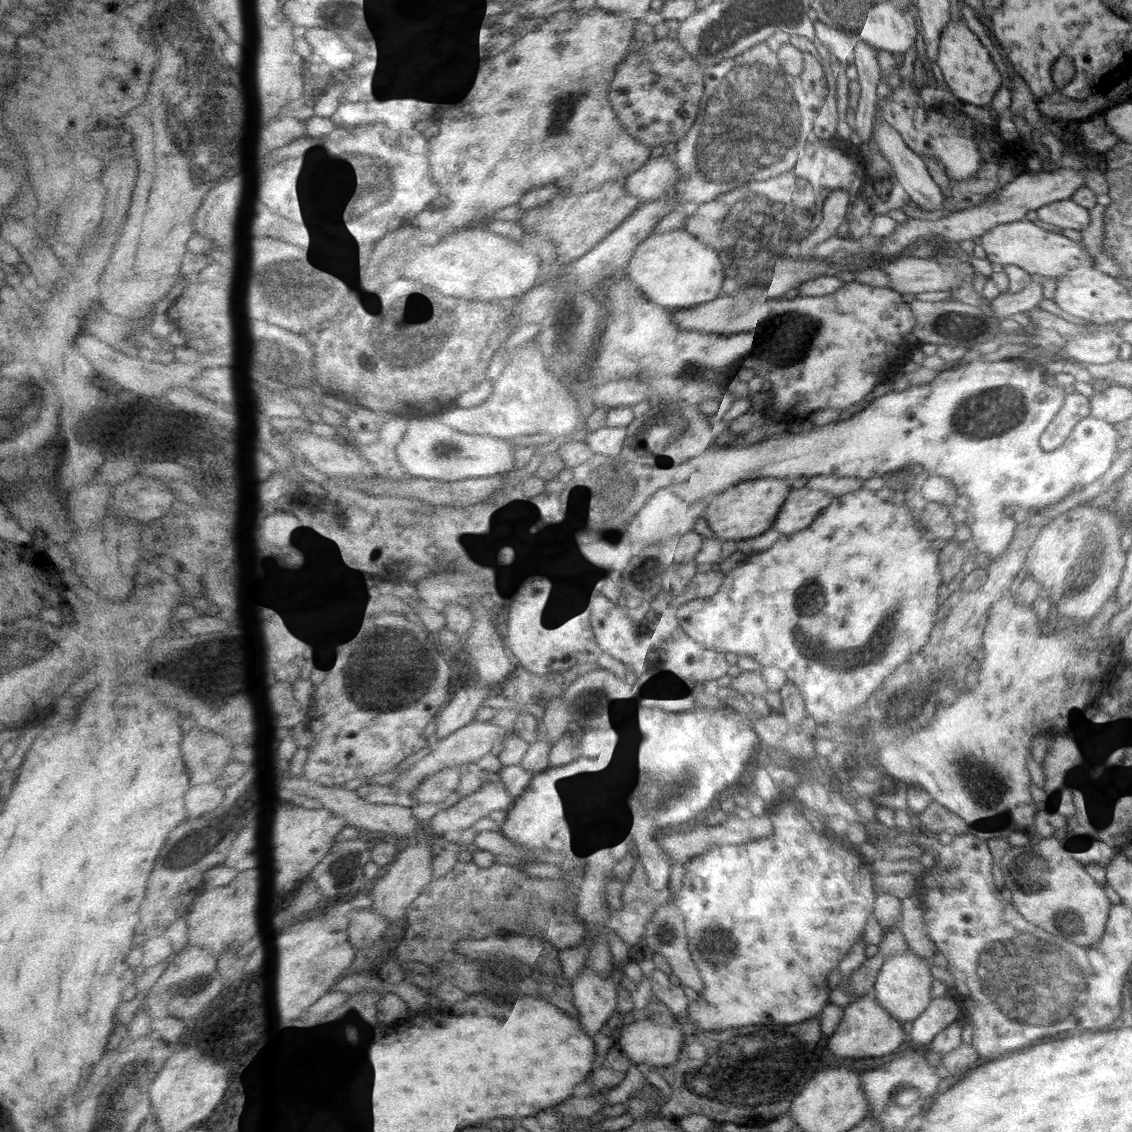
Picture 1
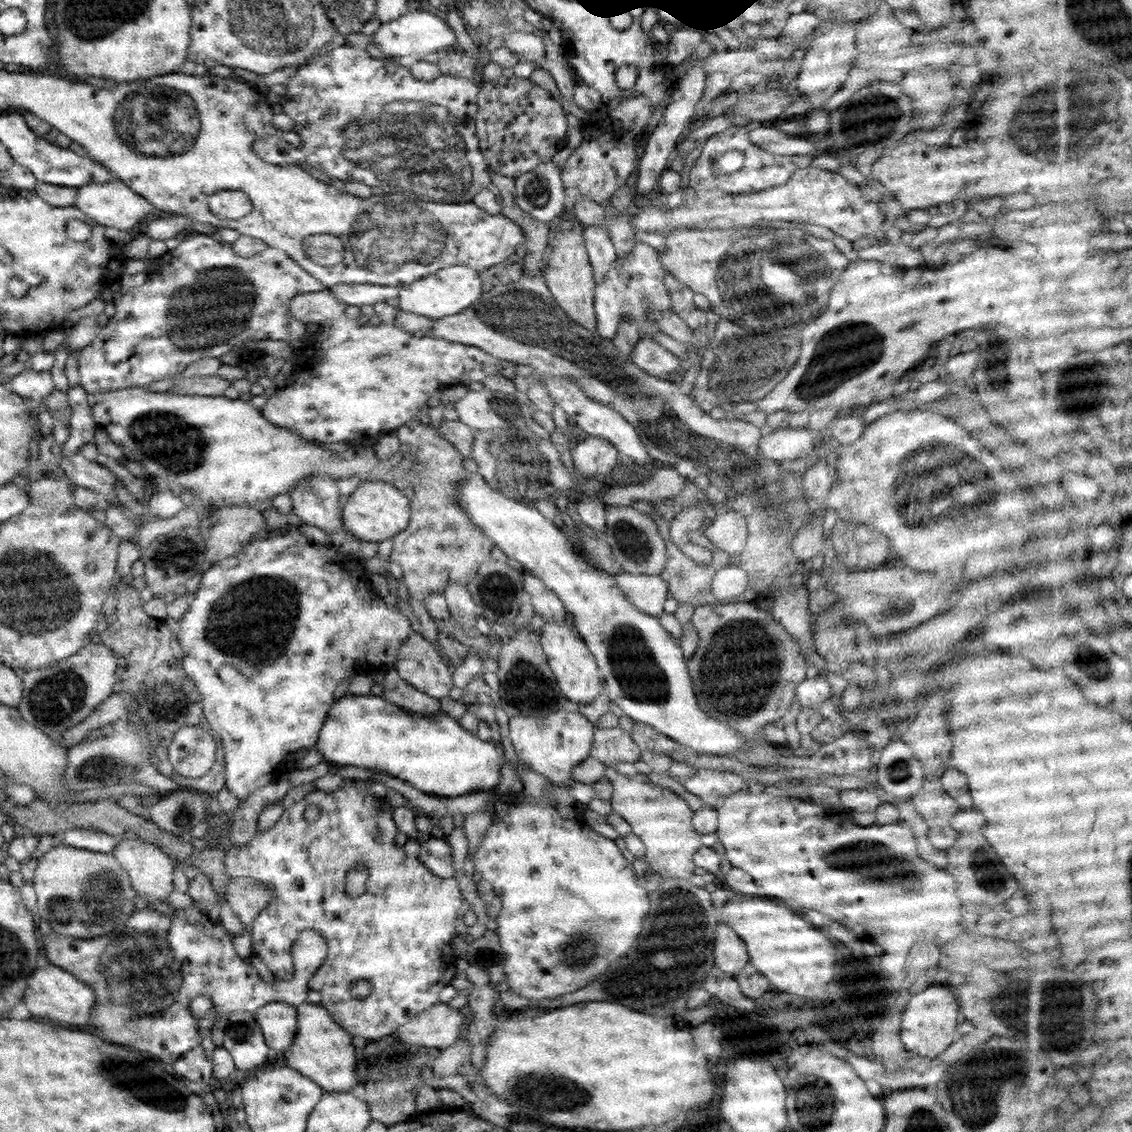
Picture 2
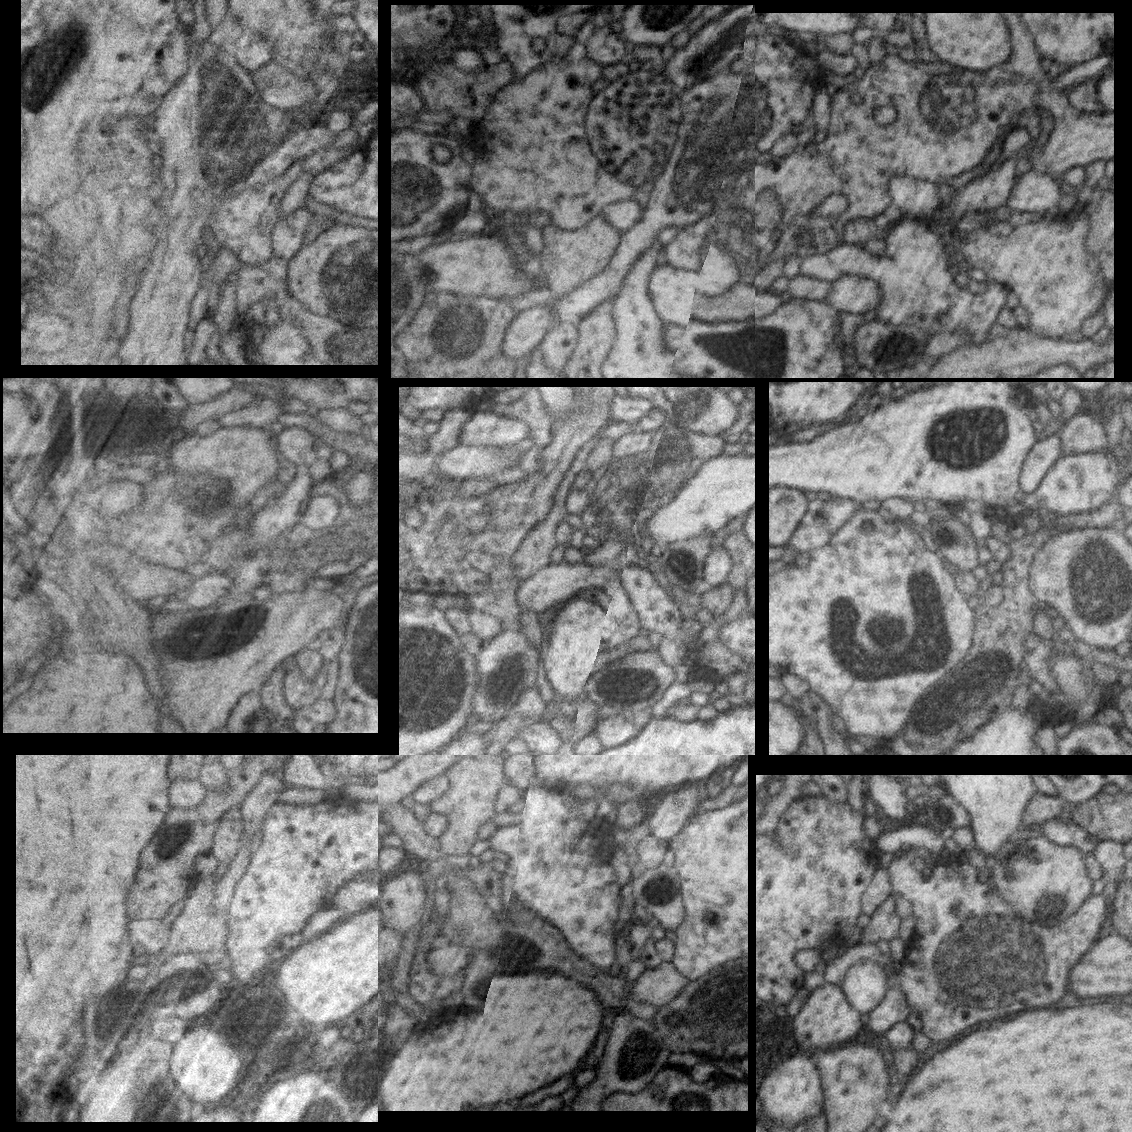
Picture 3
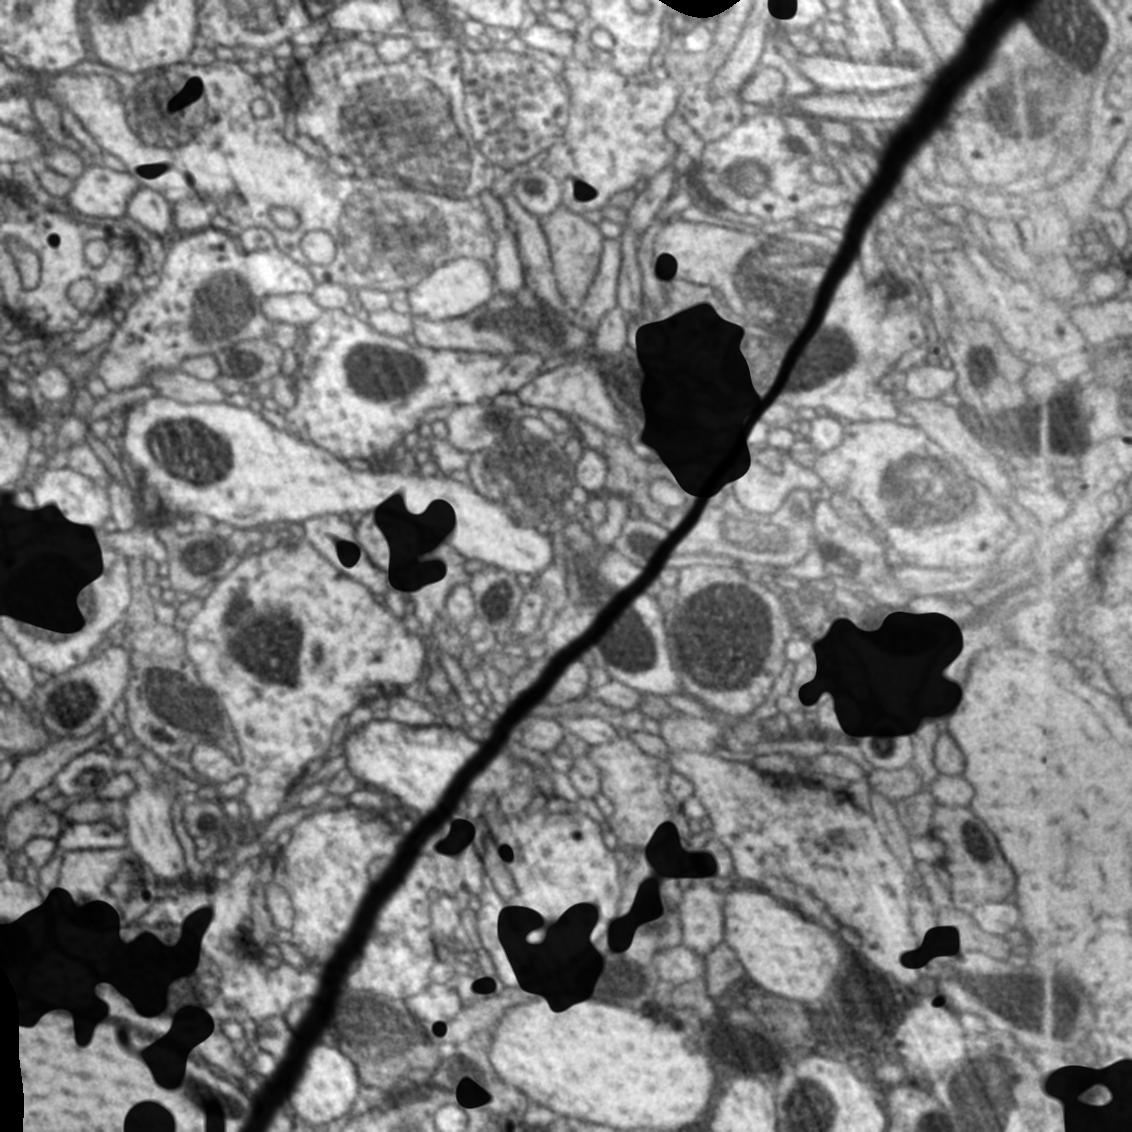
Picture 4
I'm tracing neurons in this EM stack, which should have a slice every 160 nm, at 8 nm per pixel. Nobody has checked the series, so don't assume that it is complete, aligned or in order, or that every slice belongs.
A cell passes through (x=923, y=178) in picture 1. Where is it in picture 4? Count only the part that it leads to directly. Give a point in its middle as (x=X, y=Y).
(x=195, y=213)

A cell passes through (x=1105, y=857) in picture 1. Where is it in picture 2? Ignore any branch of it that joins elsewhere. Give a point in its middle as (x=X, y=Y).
(x=99, y=842)

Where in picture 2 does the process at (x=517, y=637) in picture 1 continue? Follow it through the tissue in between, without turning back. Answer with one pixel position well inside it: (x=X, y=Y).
(x=574, y=670)

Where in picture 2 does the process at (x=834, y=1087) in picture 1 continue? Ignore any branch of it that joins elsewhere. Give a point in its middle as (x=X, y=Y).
(x=337, y=1120)

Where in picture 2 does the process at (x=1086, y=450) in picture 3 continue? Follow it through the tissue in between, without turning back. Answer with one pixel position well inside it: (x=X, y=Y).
(x=91, y=474)

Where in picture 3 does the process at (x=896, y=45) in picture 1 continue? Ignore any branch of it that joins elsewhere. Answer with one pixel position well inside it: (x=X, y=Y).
(x=835, y=20)

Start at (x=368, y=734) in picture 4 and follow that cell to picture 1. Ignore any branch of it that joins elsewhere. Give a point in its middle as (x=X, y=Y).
(x=661, y=766)

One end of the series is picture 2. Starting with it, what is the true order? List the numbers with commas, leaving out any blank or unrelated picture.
2, 4, 3, 1

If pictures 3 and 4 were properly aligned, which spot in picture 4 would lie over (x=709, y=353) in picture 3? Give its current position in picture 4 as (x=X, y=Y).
(x=452, y=375)

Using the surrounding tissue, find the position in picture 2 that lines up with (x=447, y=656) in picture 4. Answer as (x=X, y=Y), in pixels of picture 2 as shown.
(x=443, y=636)

